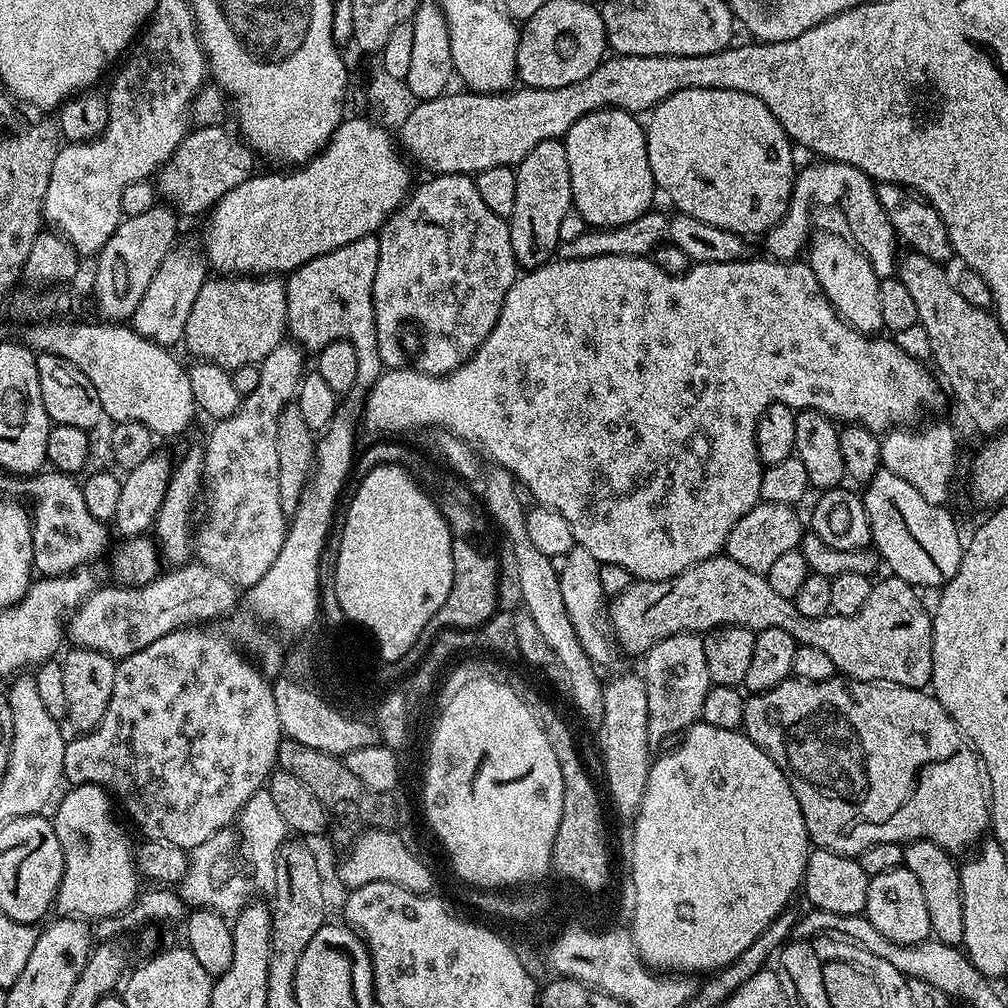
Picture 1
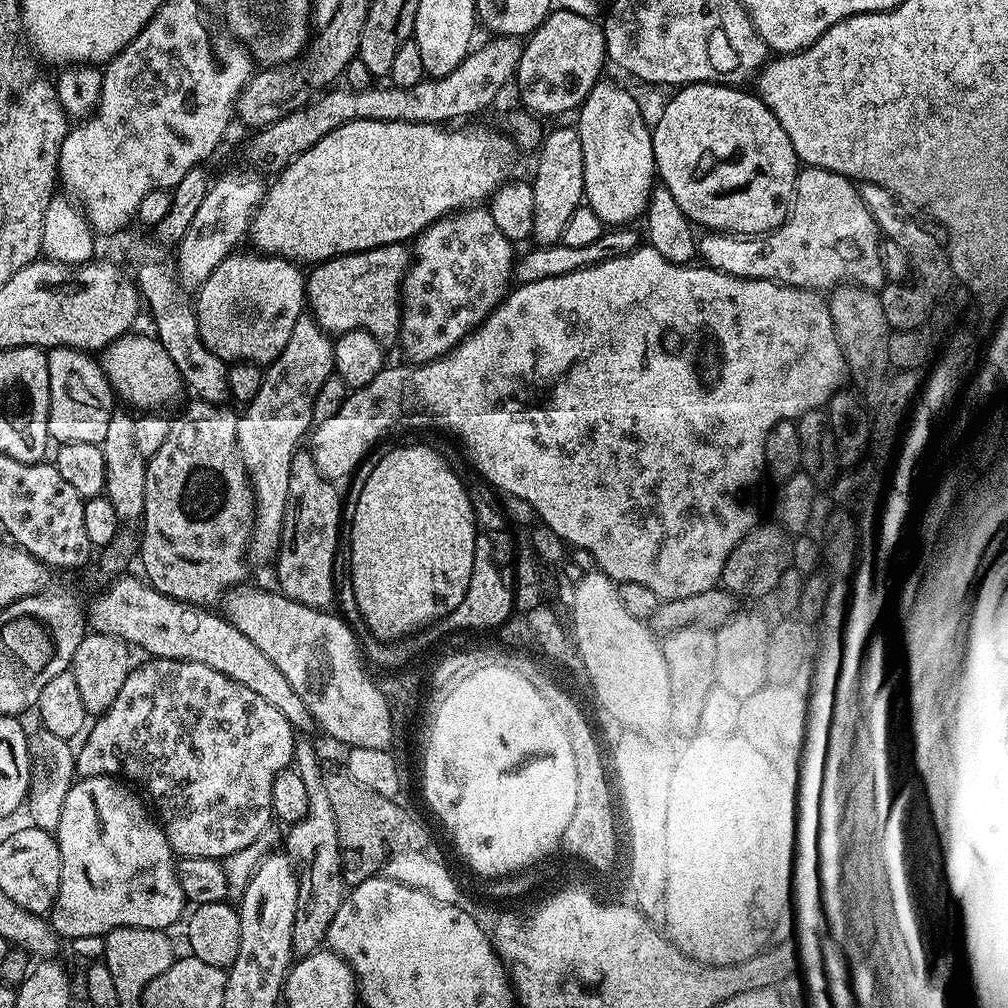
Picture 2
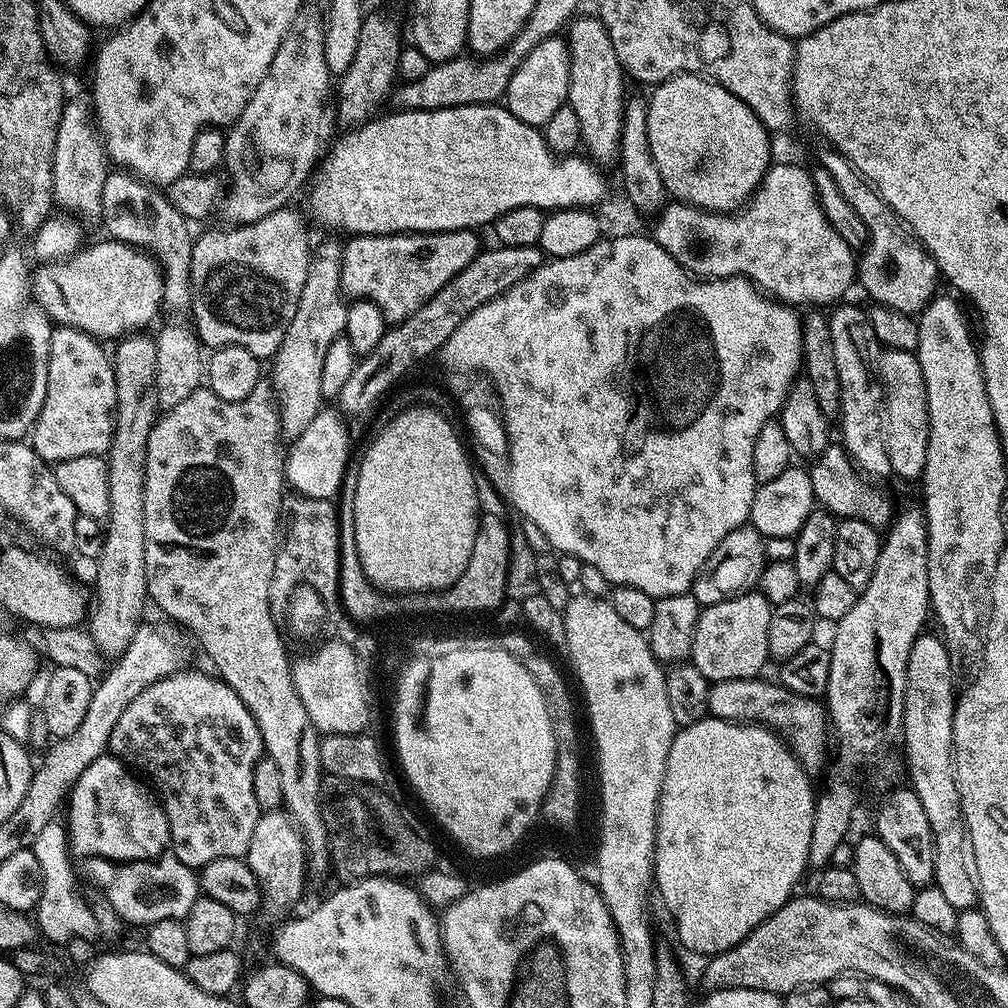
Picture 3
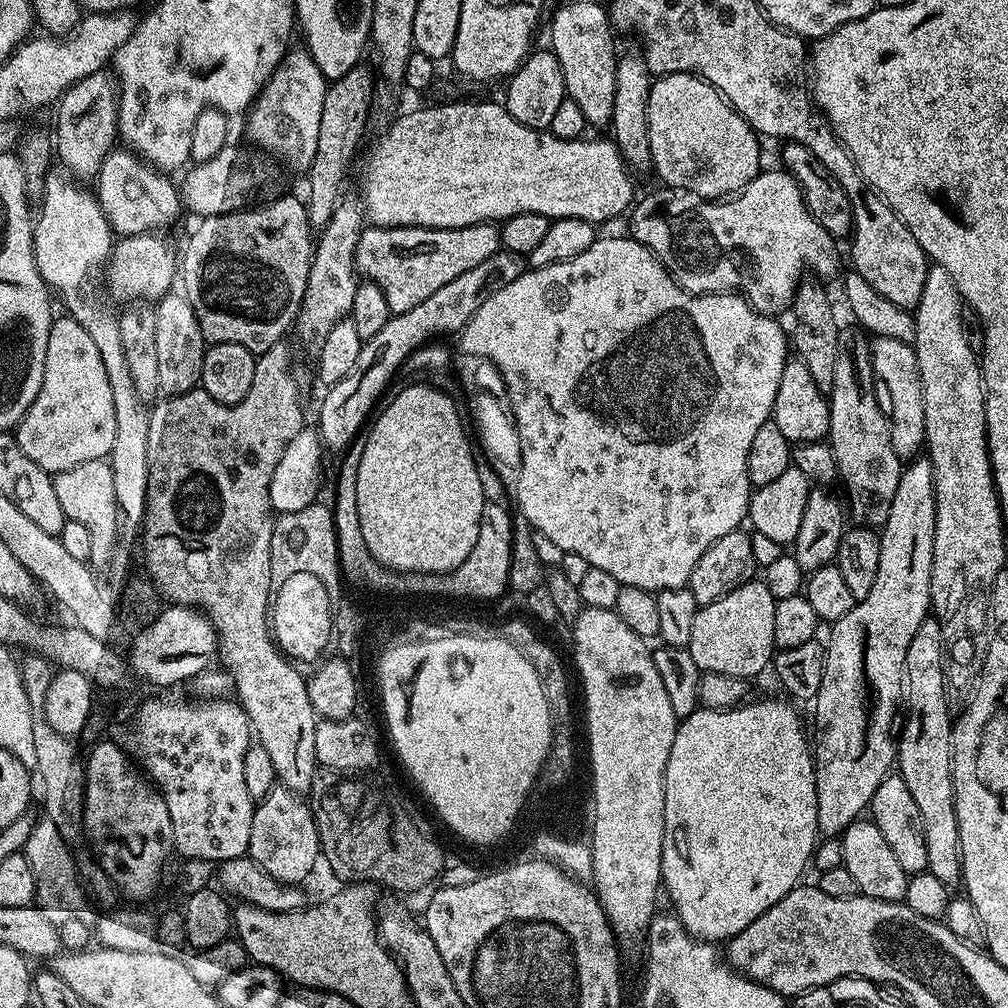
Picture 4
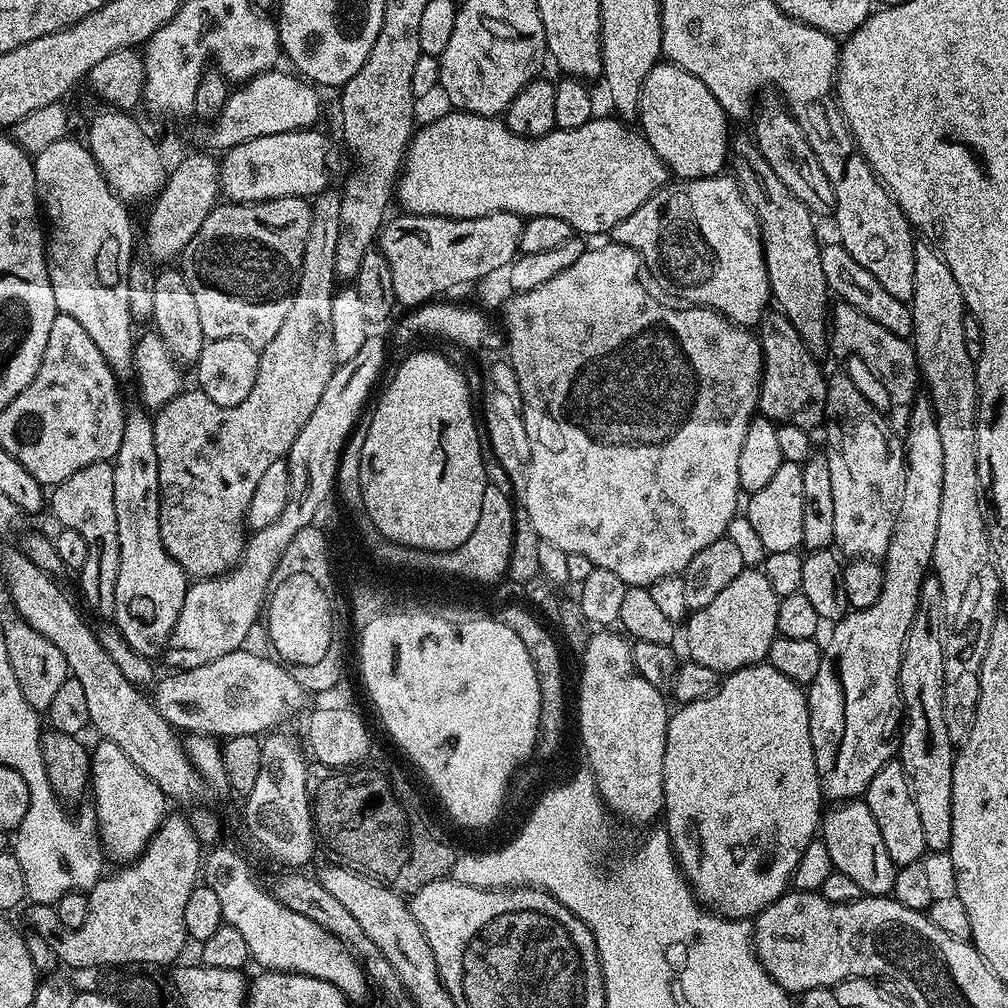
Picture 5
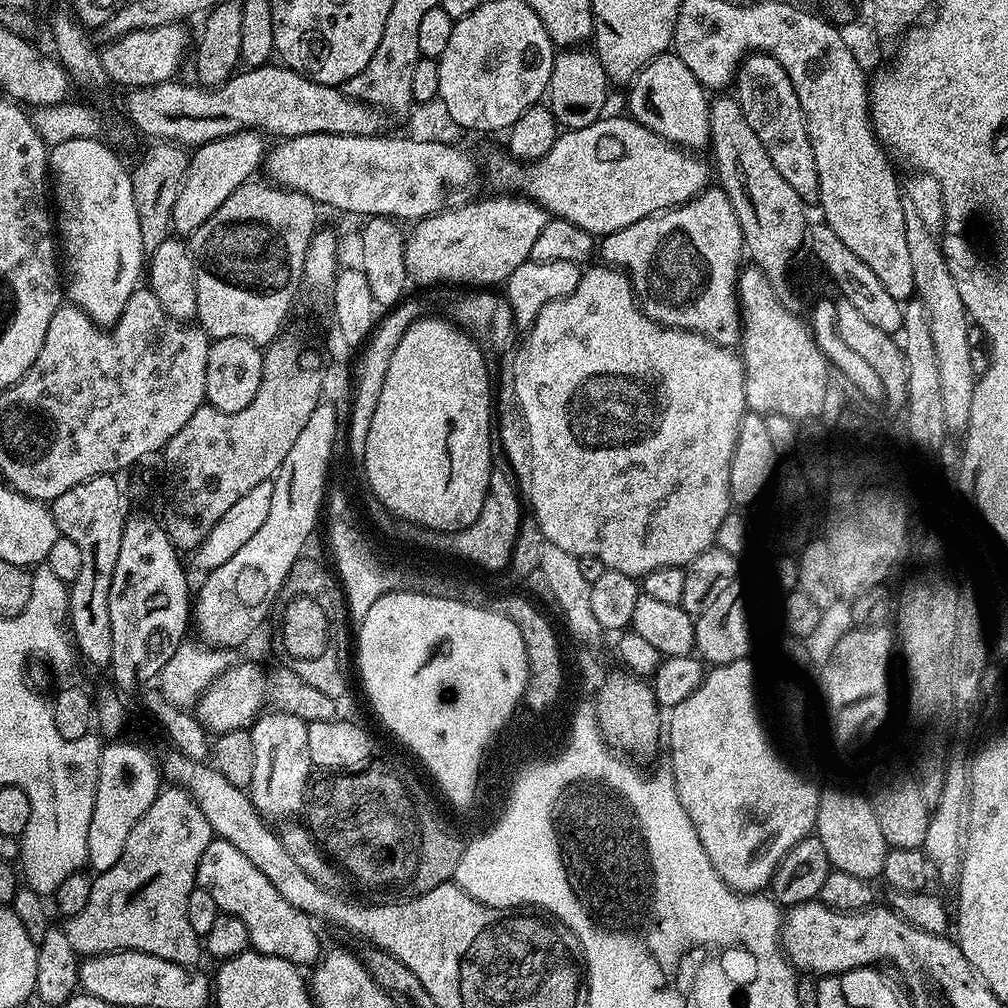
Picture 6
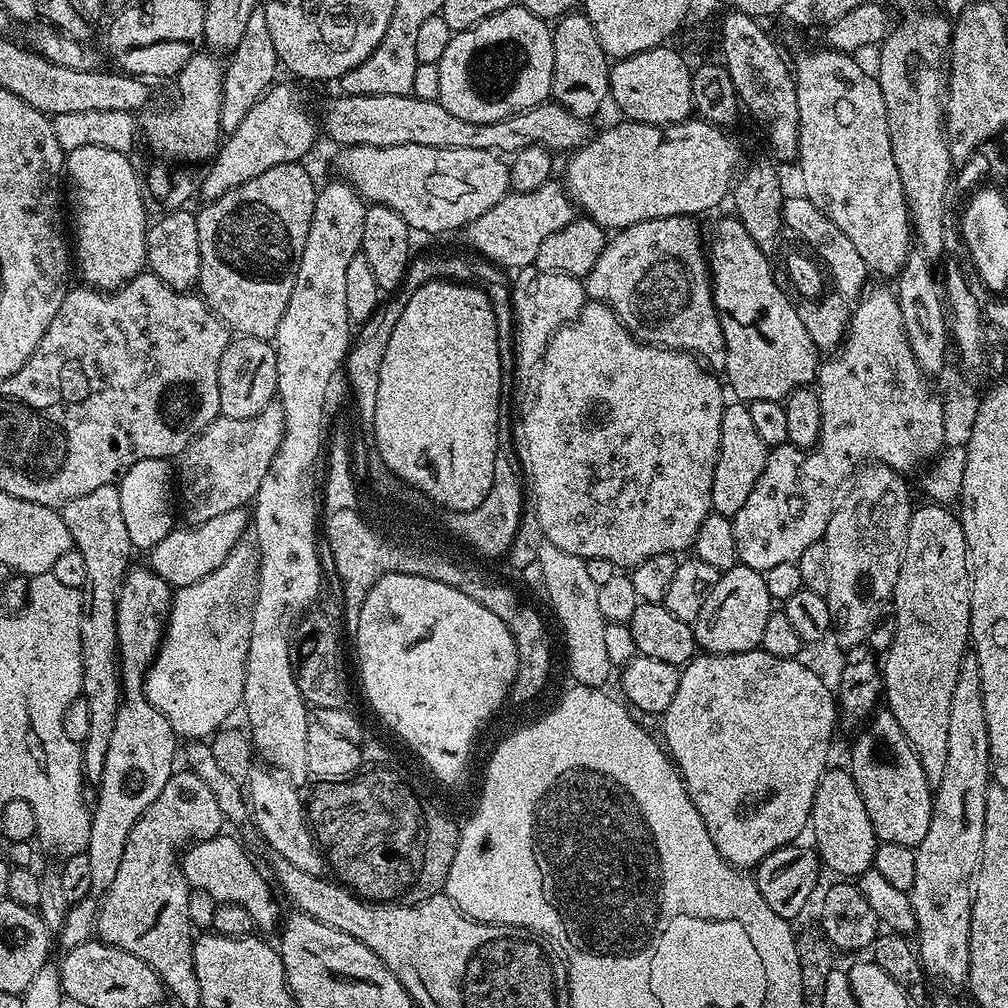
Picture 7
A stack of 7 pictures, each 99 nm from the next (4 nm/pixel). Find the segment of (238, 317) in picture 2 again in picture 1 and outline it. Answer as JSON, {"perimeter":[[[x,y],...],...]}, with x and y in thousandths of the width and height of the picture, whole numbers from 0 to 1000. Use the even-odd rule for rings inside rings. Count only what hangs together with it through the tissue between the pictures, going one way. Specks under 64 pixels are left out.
{"perimeter":[[[273,273],[251,276],[250,274],[232,274],[229,276],[206,276],[203,277],[200,288],[196,288],[196,296],[192,296],[192,304],[188,307],[188,315],[185,315],[185,327],[183,328],[182,344],[187,344],[187,349],[195,358],[204,361],[215,361],[217,365],[232,366],[239,365],[245,361],[257,362],[259,357],[265,355],[268,347],[272,347],[276,342],[283,340],[286,327],[286,316],[284,315],[284,288],[283,279]]]}

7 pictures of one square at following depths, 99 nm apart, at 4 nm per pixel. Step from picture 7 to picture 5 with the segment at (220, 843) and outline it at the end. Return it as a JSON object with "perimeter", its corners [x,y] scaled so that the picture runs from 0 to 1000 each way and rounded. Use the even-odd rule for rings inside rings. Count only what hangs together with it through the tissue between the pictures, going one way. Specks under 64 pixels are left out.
{"perimeter":[[[214,841],[207,849],[205,846],[200,853],[200,873],[205,881],[212,883],[220,899],[222,916],[240,926],[247,949],[255,952],[259,961],[319,970],[319,974],[335,978],[335,982],[350,993],[367,984],[361,957],[341,939],[341,936],[331,927],[319,923],[315,915],[280,899],[263,878],[261,881],[254,874],[249,859],[232,842]]]}

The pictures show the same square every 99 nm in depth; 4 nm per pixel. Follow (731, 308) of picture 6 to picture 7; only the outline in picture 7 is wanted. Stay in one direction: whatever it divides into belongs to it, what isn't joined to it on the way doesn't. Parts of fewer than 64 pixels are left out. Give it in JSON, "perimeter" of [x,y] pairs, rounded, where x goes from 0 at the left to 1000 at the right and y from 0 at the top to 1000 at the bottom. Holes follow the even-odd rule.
{"perimeter":[[[662,214],[614,227],[593,252],[589,268],[578,275],[579,289],[584,299],[606,306],[615,322],[635,340],[684,350],[714,367],[720,339],[706,299],[700,242],[694,239],[690,221],[685,214]]]}

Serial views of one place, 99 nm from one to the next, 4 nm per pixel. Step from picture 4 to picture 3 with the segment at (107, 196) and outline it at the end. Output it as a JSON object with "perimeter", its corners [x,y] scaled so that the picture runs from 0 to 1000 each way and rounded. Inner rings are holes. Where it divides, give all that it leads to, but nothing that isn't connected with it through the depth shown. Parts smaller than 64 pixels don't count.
{"perimeter":[[[116,171],[107,174],[101,185],[102,225],[107,225],[106,233],[113,238],[146,252],[153,256],[161,275],[160,299],[162,305],[171,310],[188,309],[190,300],[190,244],[192,233],[188,219],[184,218],[177,208],[167,202],[162,193],[159,194],[154,186],[148,185],[138,178],[128,177]]]}

